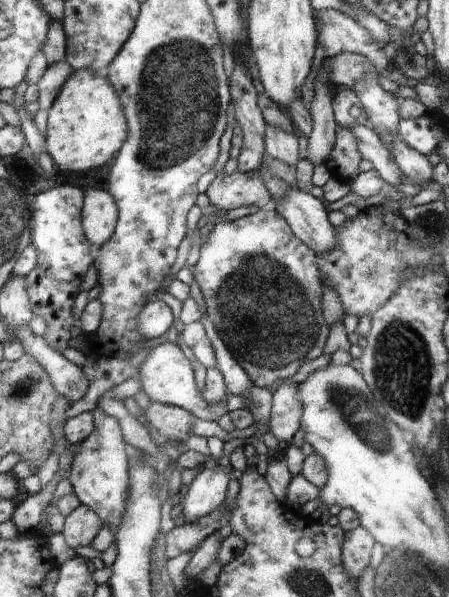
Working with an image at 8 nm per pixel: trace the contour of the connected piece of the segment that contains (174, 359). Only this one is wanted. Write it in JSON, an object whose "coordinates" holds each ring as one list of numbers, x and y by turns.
{"coordinates":[[164,341,164,343,160,343,151,349,146,361,140,367,138,379,149,400,160,404,178,406,200,420,218,422,222,416,228,413,225,401,218,404,208,404,206,399,200,397,200,393,196,391,196,385,194,385,192,365,182,353,181,348,178,347,178,343,174,341]]}

